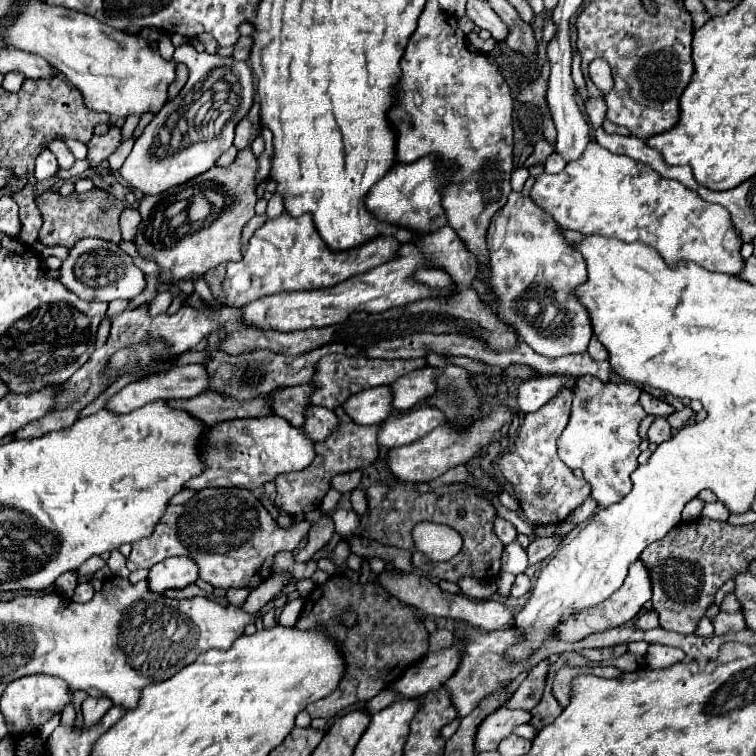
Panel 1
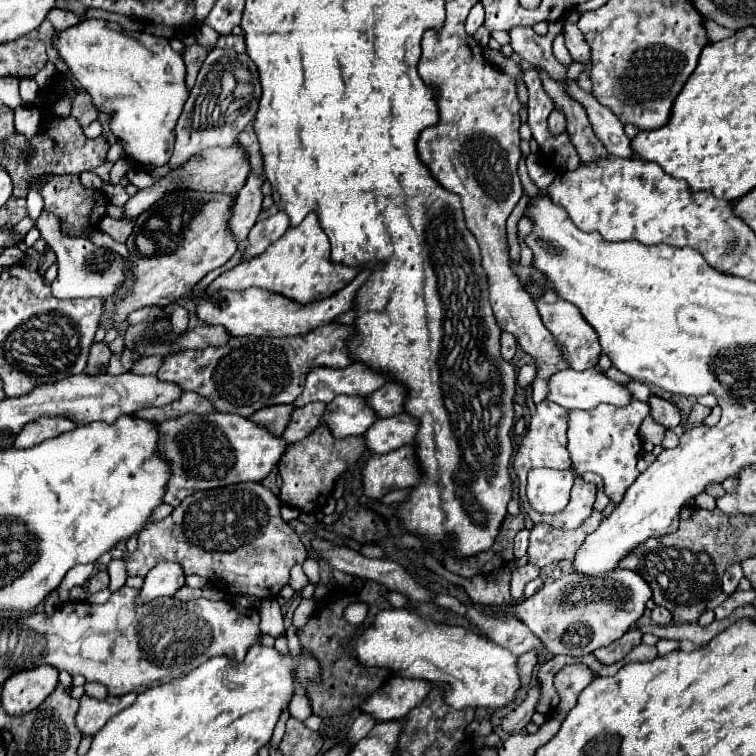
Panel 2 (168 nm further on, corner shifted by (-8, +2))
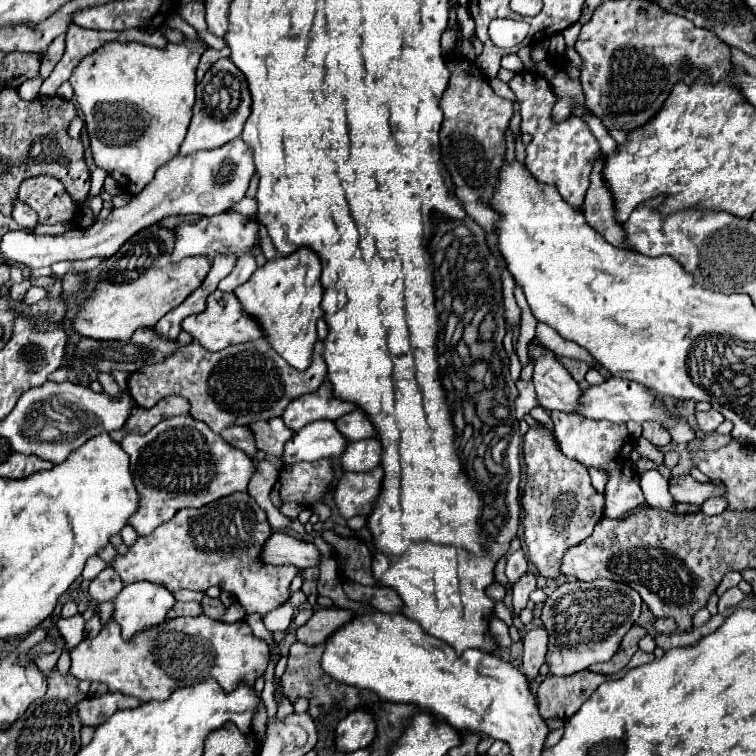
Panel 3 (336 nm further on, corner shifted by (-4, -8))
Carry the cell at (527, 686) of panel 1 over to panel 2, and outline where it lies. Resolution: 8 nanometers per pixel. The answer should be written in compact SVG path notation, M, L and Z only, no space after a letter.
M540 683L530 687L526 697L524 697L524 701L512 713L506 715L506 719L502 721L504 731L508 731L508 733L520 733L530 723L530 719L532 719L532 715L536 711L538 699L540 699Z

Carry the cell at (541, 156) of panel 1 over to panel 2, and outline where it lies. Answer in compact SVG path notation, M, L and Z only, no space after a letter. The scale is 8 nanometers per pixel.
M554 109L554 111L550 113L550 117L548 117L548 129L550 129L552 135L564 133L564 129L566 129L566 119L564 119L564 113L562 113L562 111Z

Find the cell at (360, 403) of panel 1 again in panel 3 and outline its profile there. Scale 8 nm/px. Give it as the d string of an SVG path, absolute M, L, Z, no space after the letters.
M316 421L292 435L292 439L284 445L282 463L292 465L300 461L318 461L324 457L336 459L342 455L346 445L348 441L342 439L332 421Z

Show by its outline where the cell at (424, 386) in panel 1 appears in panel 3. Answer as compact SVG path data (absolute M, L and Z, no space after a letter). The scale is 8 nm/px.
M358 409L352 411L352 413L348 413L348 415L344 415L344 417L338 419L334 425L336 425L336 429L346 437L348 443L376 437L376 431L374 431L372 423L368 421L366 413L364 413L364 411L358 411Z

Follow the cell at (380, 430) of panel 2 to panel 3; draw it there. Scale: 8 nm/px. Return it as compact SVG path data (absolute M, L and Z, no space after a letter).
M374 437L348 443L344 453L340 455L340 467L342 471L354 471L354 473L372 471L374 467L380 465L380 453L382 453L382 447Z

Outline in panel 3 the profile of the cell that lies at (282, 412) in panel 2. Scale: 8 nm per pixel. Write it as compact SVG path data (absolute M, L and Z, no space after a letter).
M228 427L220 433L220 437L226 441L226 443L232 443L232 447L244 451L246 455L254 457L256 455L256 443L254 443L254 435L250 433L248 427Z

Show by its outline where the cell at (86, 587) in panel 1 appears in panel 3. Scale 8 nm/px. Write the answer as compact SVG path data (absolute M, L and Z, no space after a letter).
M106 567L104 571L100 571L100 575L90 583L90 589L88 589L90 597L98 603L114 599L120 591L122 591L122 579L120 575L116 575L112 567Z

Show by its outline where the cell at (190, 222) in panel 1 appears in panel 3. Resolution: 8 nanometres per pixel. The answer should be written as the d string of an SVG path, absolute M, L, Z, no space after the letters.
M148 227L128 239L112 257L100 265L100 279L94 291L78 303L78 313L72 319L72 329L90 339L124 341L136 329L154 327L168 311L178 307L190 291L200 287L212 263L206 257L188 257L180 263L170 263L174 233L162 227Z

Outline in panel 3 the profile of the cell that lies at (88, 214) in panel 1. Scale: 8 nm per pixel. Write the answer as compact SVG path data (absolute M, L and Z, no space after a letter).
M50 175L24 179L18 197L38 213L40 225L78 221L80 217L80 207L70 199L66 187Z

